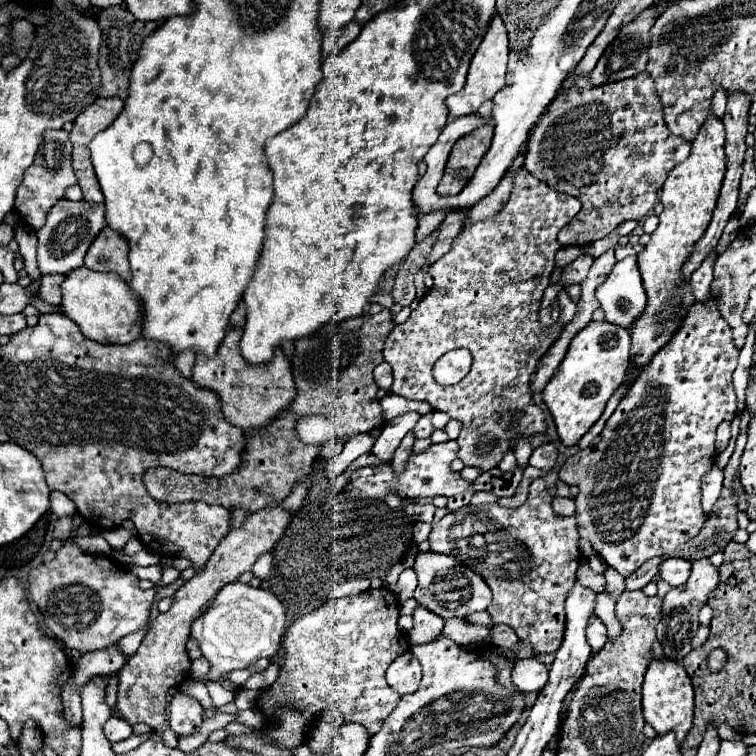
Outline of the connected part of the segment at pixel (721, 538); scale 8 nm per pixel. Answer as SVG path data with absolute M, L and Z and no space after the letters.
M737 505L723 507L715 511L707 521L705 529L685 545L685 559L693 561L693 557L709 557L711 553L725 549L725 545L733 539L737 531Z

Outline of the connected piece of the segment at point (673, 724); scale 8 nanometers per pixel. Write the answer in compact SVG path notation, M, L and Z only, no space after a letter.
M663 657L649 663L643 681L643 715L657 735L673 731L677 735L677 743L687 735L693 723L693 685L687 671L675 659Z

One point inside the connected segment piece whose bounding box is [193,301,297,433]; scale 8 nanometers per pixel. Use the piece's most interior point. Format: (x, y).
(251, 397)

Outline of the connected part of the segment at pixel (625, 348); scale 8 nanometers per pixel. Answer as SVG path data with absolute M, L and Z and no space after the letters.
M591 321L573 337L565 359L543 391L543 403L553 415L557 435L563 445L577 445L577 441L601 417L605 403L625 379L629 367L629 347L629 331L617 325L609 325L607 321Z

